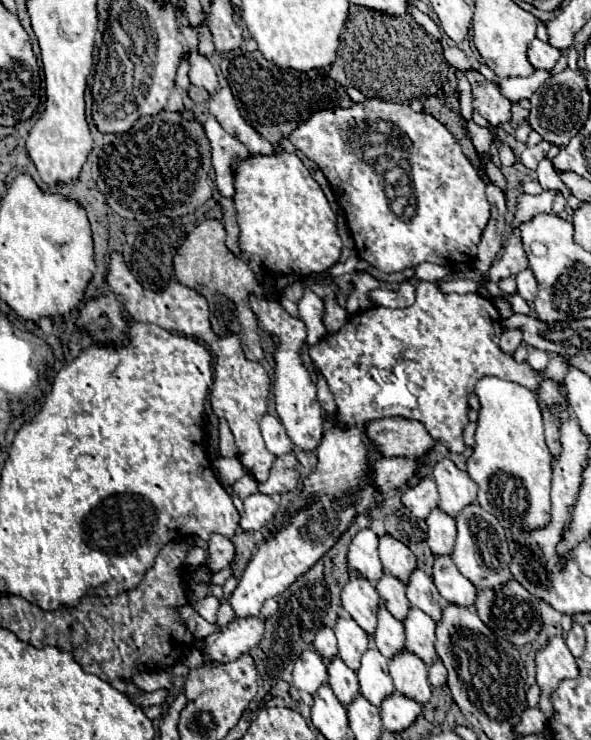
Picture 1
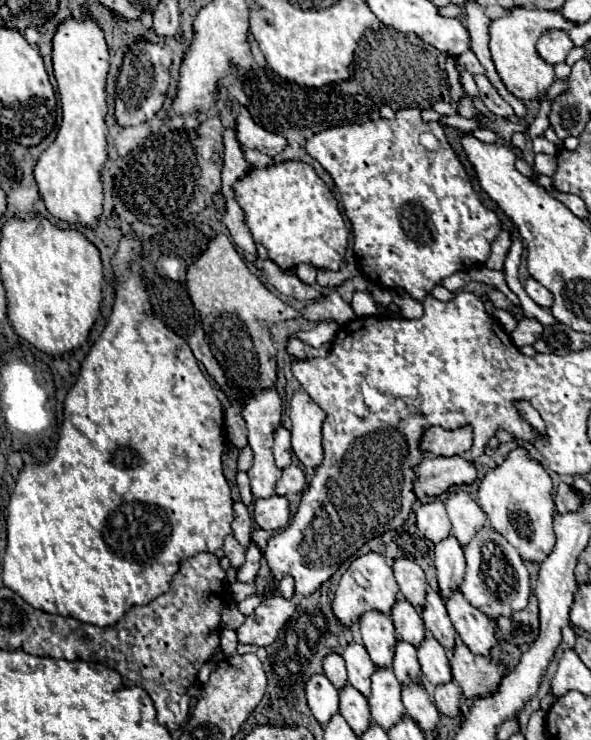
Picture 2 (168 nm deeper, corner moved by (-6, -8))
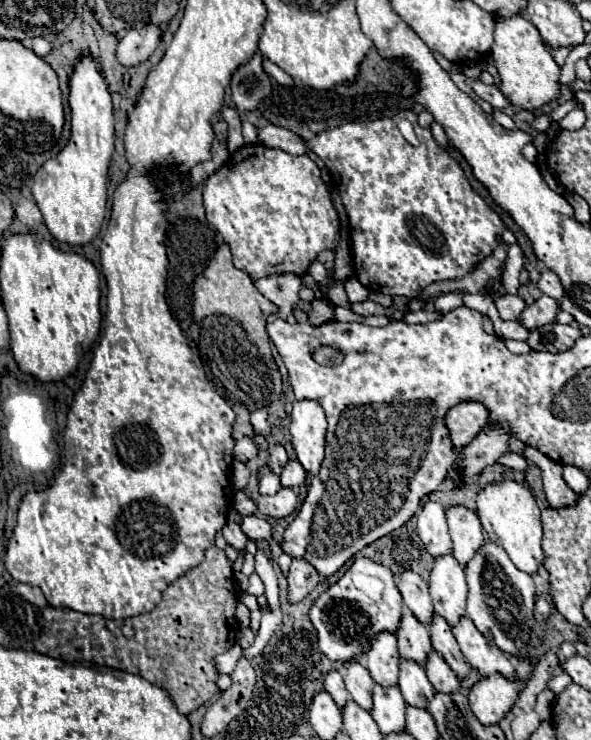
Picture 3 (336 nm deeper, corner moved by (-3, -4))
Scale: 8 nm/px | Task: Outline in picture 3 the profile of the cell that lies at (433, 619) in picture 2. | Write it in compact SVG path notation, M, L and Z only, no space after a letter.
M434 616L432 624L430 624L430 636L432 636L434 650L446 660L446 664L454 670L454 674L460 680L464 680L468 676L468 672L470 672L470 666L464 660L464 656L460 652L460 646L456 644L456 638L454 638L454 634L452 634L452 630L446 624L444 618Z

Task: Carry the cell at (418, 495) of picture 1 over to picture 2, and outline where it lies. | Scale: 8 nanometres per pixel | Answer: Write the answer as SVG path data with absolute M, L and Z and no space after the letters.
M433 500L421 504L417 508L417 530L431 542L439 542L451 534L451 524L445 512L445 504L441 500Z

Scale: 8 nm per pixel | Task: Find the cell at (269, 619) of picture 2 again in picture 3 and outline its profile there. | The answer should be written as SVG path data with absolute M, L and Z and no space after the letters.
M294 558L288 572L290 572L290 580L288 580L290 602L300 602L322 580L322 576L316 572L316 568L312 568L312 564L308 564L308 560L296 560Z

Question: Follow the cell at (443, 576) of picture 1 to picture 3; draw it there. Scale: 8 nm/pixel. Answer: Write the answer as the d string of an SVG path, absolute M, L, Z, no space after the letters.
M468 616L460 618L460 622L452 628L452 634L460 644L464 658L474 670L478 670L480 676L484 678L492 674L500 674L504 678L516 676L516 668L512 660L504 652L500 652L492 640L484 638Z

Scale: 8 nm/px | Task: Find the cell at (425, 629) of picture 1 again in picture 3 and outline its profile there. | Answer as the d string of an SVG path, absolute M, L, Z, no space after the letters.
M432 652L428 656L428 662L426 662L426 674L428 674L428 680L432 682L432 686L436 688L436 692L444 692L444 694L452 694L460 688L460 680L456 678L456 674L448 668L448 664L444 664L444 660Z

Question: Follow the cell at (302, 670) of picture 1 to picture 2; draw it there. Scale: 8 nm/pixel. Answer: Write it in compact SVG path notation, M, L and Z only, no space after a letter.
M325 674L309 676L309 680L305 682L305 696L307 696L307 704L313 712L313 716L319 720L319 724L329 722L329 718L339 710L337 688L327 680Z

